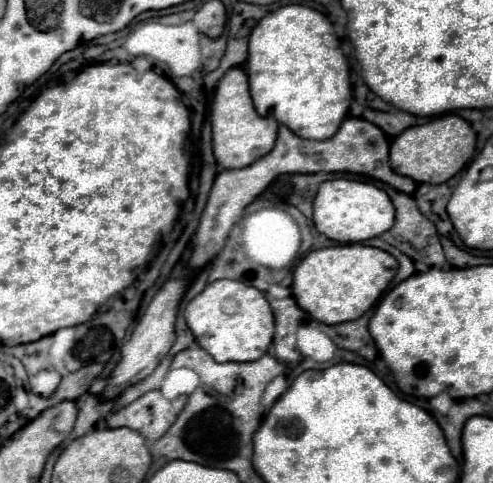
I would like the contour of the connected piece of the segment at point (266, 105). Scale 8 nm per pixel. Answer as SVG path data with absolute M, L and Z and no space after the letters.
M285 5L277 11L265 15L261 23L251 31L249 37L249 57L245 63L249 75L251 97L259 115L275 117L279 123L287 125L295 135L303 139L329 139L337 133L337 127L349 113L351 105L351 83L349 65L339 47L331 21L321 13L305 5Z

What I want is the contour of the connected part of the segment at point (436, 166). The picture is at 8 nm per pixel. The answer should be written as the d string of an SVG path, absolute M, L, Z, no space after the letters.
M443 115L425 125L415 125L405 129L391 143L391 167L399 175L411 177L417 183L445 183L457 175L475 153L475 131L473 127L457 117Z

